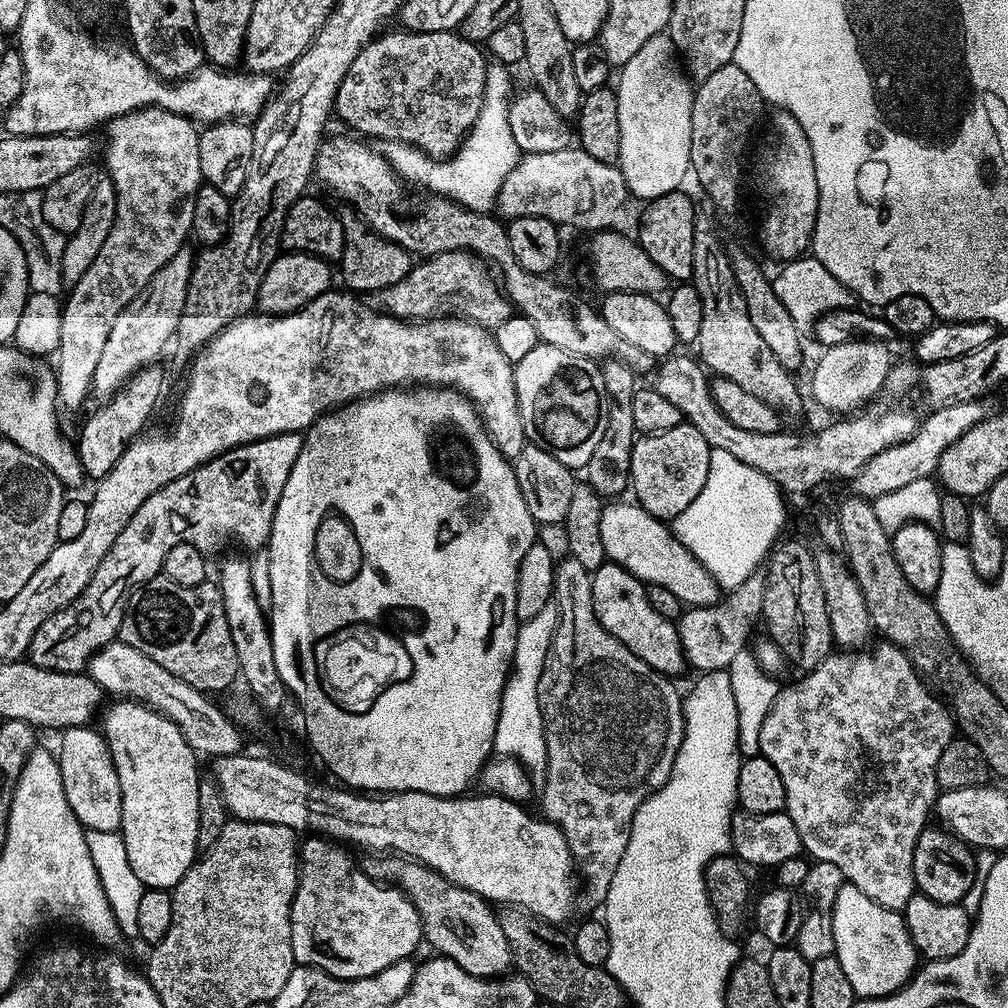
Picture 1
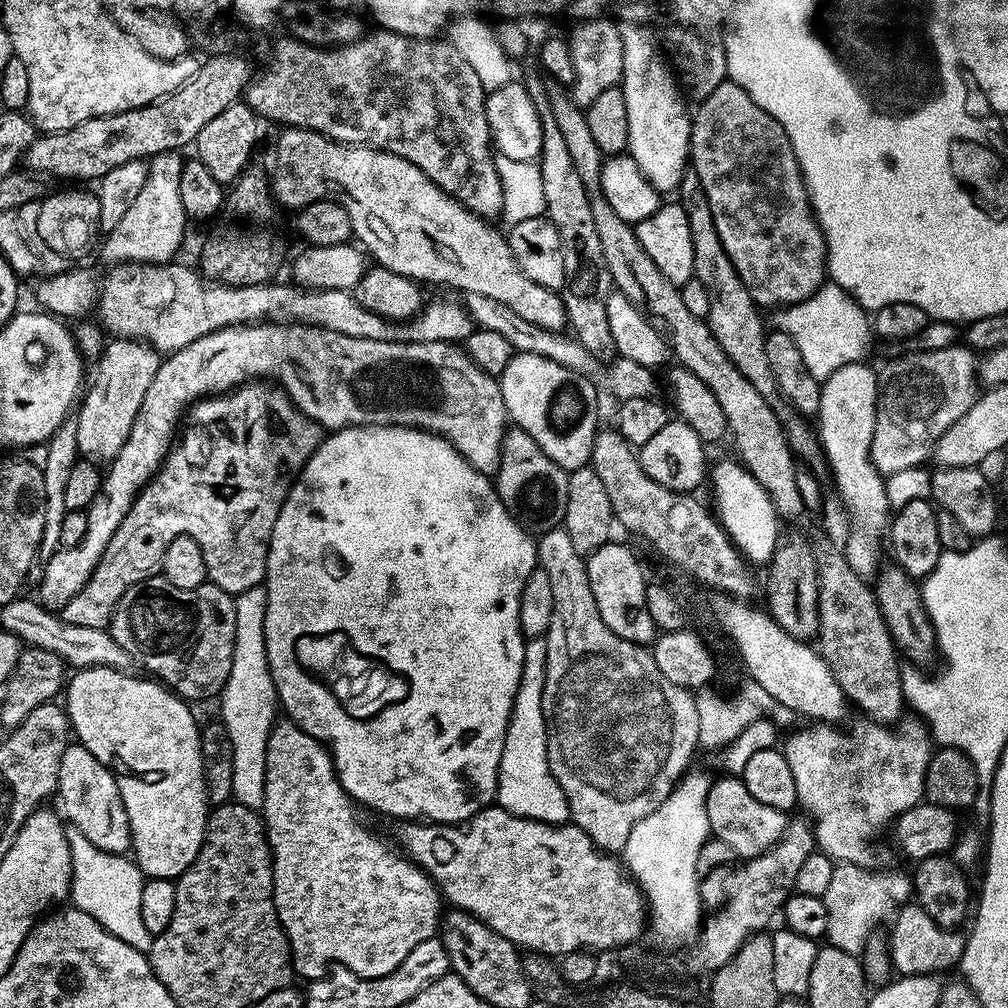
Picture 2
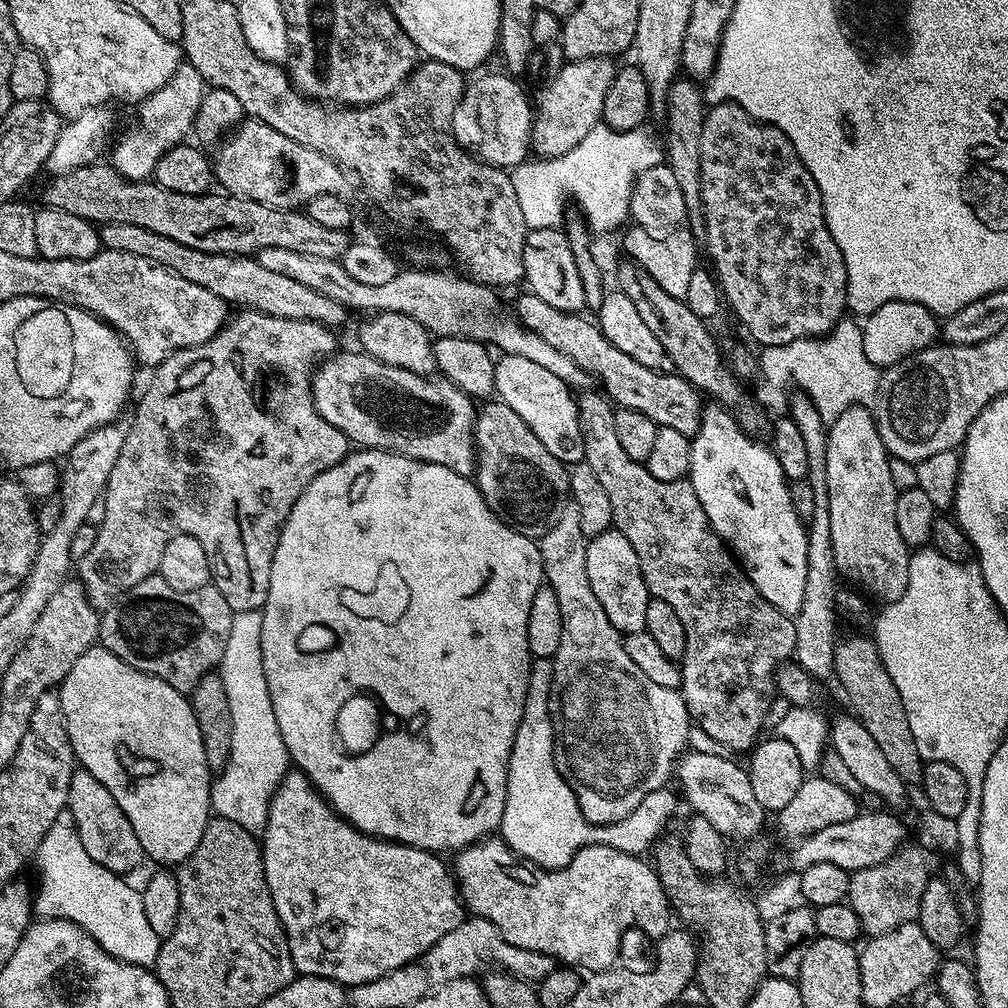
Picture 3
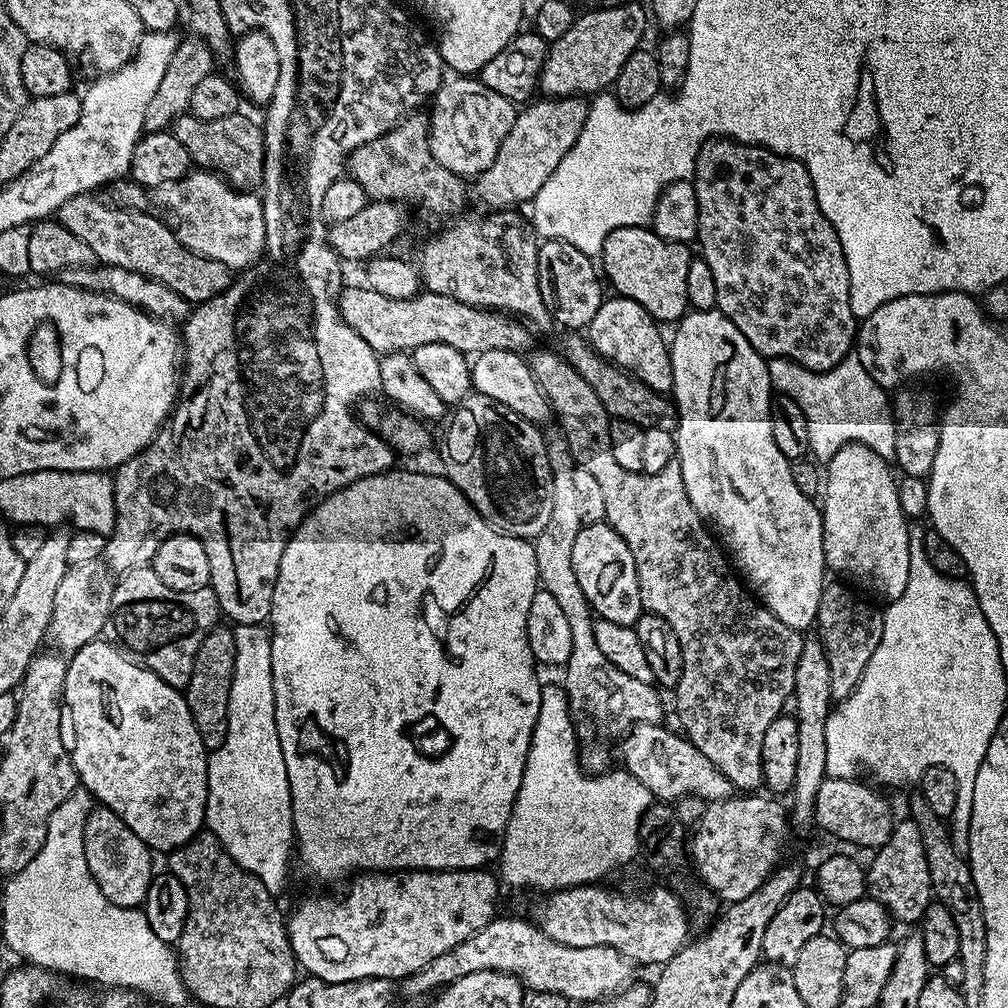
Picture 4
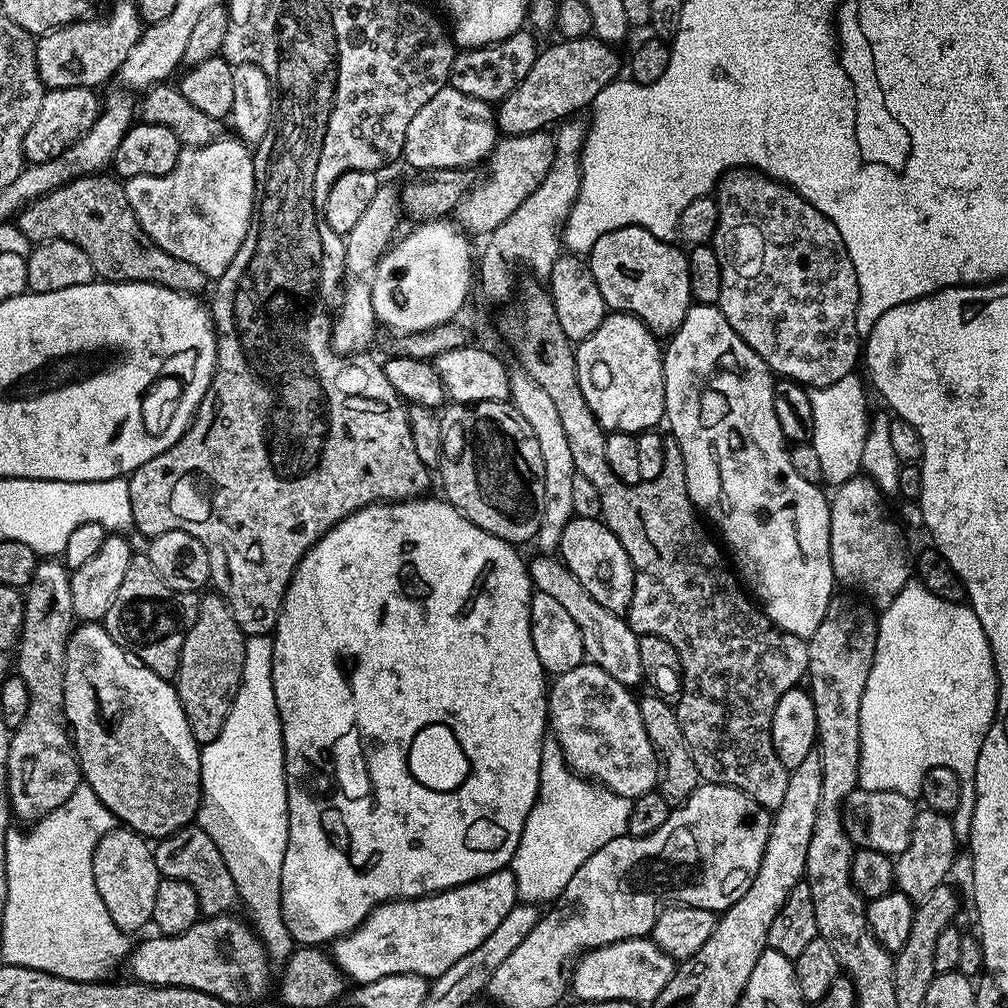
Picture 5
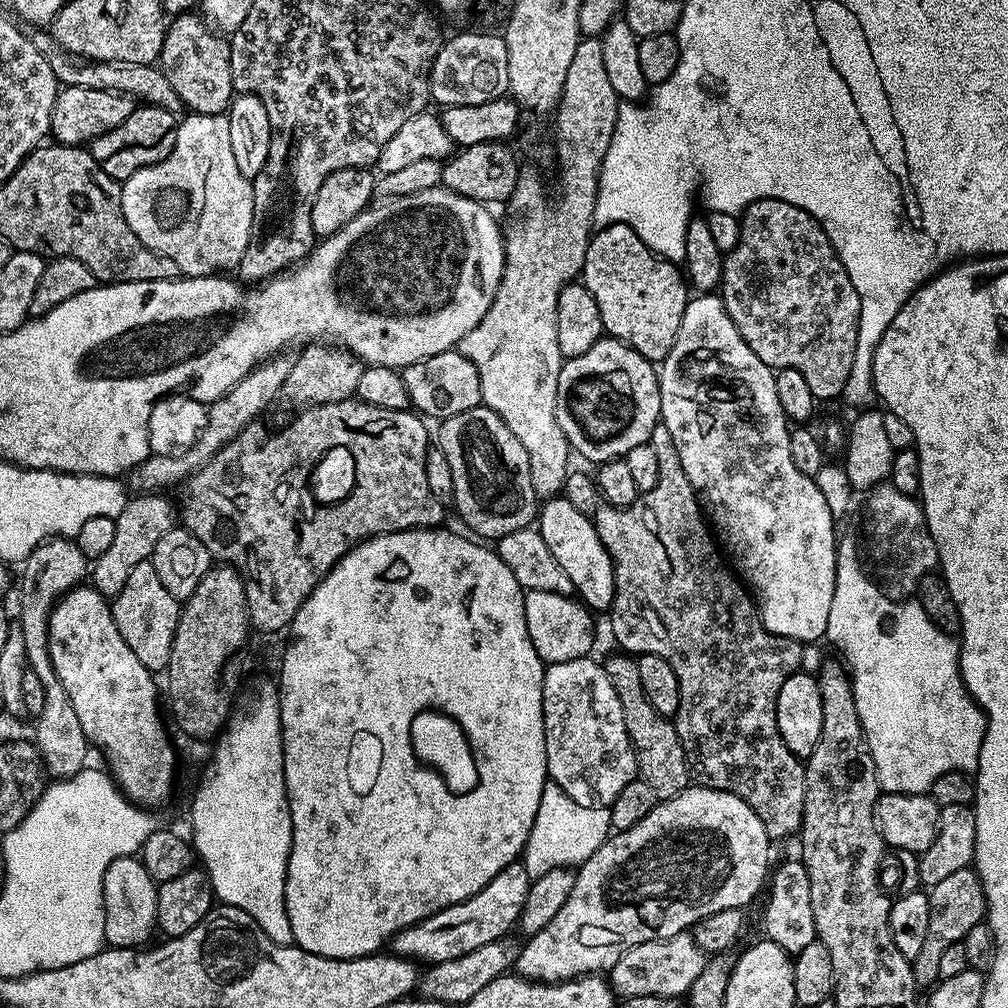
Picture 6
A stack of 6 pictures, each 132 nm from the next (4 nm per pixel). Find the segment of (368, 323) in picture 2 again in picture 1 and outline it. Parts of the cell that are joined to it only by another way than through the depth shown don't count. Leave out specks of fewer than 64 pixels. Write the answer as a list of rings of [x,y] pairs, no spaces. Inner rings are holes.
[[[467,250],[443,252],[413,263],[410,274],[406,274],[402,282],[375,293],[370,303],[377,312],[397,316],[399,320],[430,320],[437,316],[454,316],[495,330],[514,314],[514,309],[501,285],[494,276],[492,281],[491,275],[493,273],[489,265]]]

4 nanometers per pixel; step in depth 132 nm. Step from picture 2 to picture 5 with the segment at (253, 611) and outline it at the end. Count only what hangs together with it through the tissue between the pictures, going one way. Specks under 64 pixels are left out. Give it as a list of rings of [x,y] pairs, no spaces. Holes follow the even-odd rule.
[[[271,635],[249,636],[245,639],[246,662],[242,662],[242,682],[230,706],[226,726],[222,726],[222,734],[218,734],[214,742],[201,747],[198,823],[206,830],[206,834],[210,834],[210,838],[214,838],[214,846],[222,850],[222,858],[230,870],[230,878],[234,878],[240,895],[239,903],[248,907],[248,912],[252,915],[251,925],[260,937],[267,955],[273,961],[284,962],[294,951],[294,941],[282,918],[280,897],[282,858],[286,854],[288,841],[288,791],[284,777],[284,739],[274,698],[272,641]]]

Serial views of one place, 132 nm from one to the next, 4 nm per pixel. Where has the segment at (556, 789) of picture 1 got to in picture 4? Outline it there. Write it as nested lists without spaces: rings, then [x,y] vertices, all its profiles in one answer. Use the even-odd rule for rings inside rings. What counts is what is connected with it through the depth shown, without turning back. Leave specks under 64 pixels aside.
[[[549,431],[546,439],[550,474],[554,482],[554,510],[550,510],[550,518],[546,521],[542,534],[534,538],[539,587],[558,601],[558,606],[566,613],[566,619],[570,622],[574,646],[570,646],[570,658],[563,669],[565,672],[562,684],[568,694],[572,723],[576,725],[576,739],[585,753],[596,752],[600,748],[596,741],[596,724],[608,724],[612,732],[618,731],[620,724],[660,724],[663,721],[664,704],[660,701],[661,693],[652,684],[638,682],[638,678],[622,674],[622,670],[618,670],[618,666],[614,666],[614,662],[610,662],[610,658],[606,658],[606,654],[598,650],[598,642],[594,642],[594,616],[587,598],[582,594],[578,574],[574,574],[574,542],[578,539],[578,530],[582,526],[582,518],[578,515],[580,503],[574,486],[576,459],[570,454],[563,432]]]

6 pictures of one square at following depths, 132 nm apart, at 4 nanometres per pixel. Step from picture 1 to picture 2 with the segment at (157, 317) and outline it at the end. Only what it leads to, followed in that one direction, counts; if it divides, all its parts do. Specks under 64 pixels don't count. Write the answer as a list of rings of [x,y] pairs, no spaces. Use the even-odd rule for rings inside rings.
[[[112,338],[105,343],[100,359],[94,364],[96,373],[93,376],[91,373],[90,383],[75,413],[77,416],[74,416],[78,452],[83,459],[110,462],[118,450],[122,450],[130,426],[134,426],[134,418],[138,418],[138,406],[142,406],[142,398],[146,398],[146,389],[154,382],[154,374],[158,374],[161,359],[161,353],[147,342]]]

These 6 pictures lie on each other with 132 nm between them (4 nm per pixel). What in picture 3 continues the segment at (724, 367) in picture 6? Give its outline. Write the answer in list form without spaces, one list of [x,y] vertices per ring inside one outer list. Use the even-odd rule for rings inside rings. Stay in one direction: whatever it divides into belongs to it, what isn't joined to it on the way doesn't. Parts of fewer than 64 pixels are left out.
[[[711,407],[701,411],[700,429],[696,436],[691,437],[688,476],[694,486],[694,494],[698,494],[698,502],[702,502],[702,510],[706,510],[710,526],[742,561],[743,570],[758,594],[766,598],[770,606],[794,618],[802,606],[802,590],[806,590],[808,529],[805,521],[794,514],[788,493],[789,481],[784,479],[782,466],[778,466],[778,458],[774,458],[771,447],[767,443],[759,444],[759,439],[742,431],[728,409]]]

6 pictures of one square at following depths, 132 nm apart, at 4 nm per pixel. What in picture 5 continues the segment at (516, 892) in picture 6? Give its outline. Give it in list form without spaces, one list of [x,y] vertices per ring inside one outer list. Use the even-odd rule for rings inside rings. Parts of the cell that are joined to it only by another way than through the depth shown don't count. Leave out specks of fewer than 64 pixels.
[[[511,867],[417,900],[388,900],[372,909],[360,925],[330,945],[330,955],[349,981],[378,982],[386,974],[418,974],[435,978],[446,974],[458,958],[482,946],[518,903]]]

